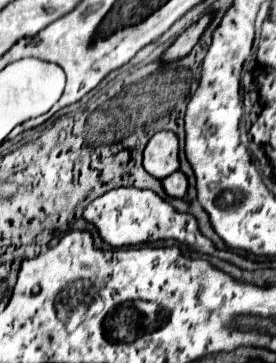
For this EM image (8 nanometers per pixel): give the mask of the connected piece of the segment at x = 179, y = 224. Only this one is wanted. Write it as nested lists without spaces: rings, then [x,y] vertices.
[[[136,187],[112,189],[106,195],[94,199],[84,209],[84,219],[88,223],[94,223],[94,227],[100,233],[100,239],[104,243],[108,243],[110,247],[132,247],[132,245],[140,245],[140,243],[152,243],[156,239],[176,239],[194,251],[224,259],[228,263],[234,263],[240,269],[254,271],[258,267],[256,261],[252,261],[248,257],[232,253],[232,251],[218,251],[208,237],[198,233],[198,223],[192,215],[178,213],[170,203],[166,203],[154,191],[148,191],[148,189],[136,189]]]

